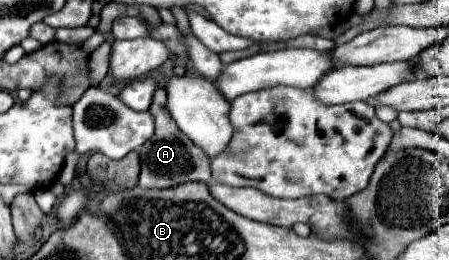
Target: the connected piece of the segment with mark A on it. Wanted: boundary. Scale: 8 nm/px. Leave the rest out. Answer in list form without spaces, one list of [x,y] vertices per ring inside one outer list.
[[[162,87],[156,89],[152,105],[150,105],[150,115],[154,117],[156,131],[154,135],[142,145],[140,149],[140,185],[148,189],[164,189],[168,185],[180,185],[184,181],[204,181],[210,183],[210,159],[208,155],[196,147],[184,133],[178,129],[178,125],[172,121],[170,113],[166,111],[166,93]]]

